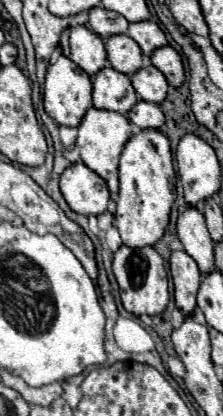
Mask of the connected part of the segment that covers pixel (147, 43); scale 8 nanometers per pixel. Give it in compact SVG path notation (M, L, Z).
M152 20L130 24L128 36L130 36L132 40L136 40L136 44L140 46L140 50L142 50L142 54L144 54L146 58L150 58L156 48L166 46L166 36L164 36L164 32L162 32L162 30L158 28L158 24L152 22Z

